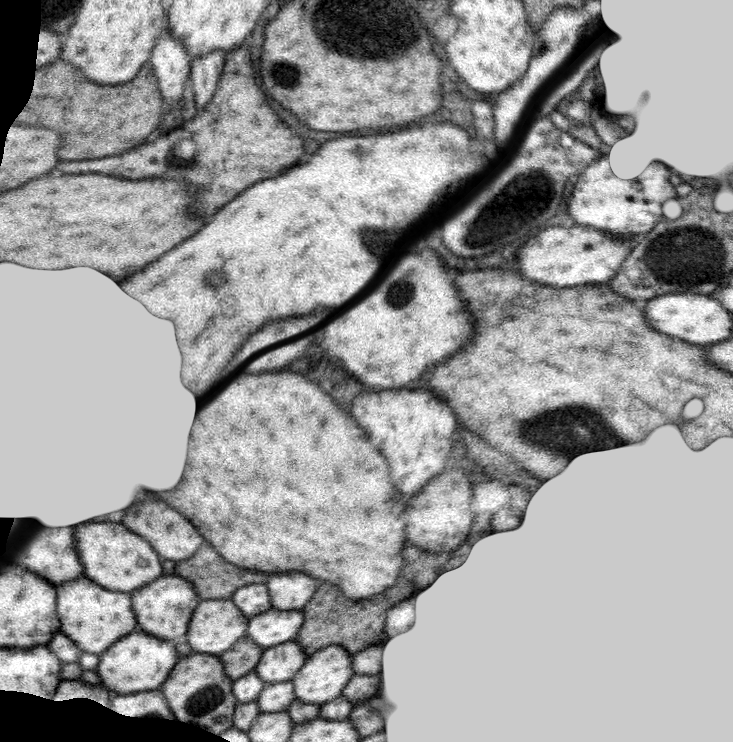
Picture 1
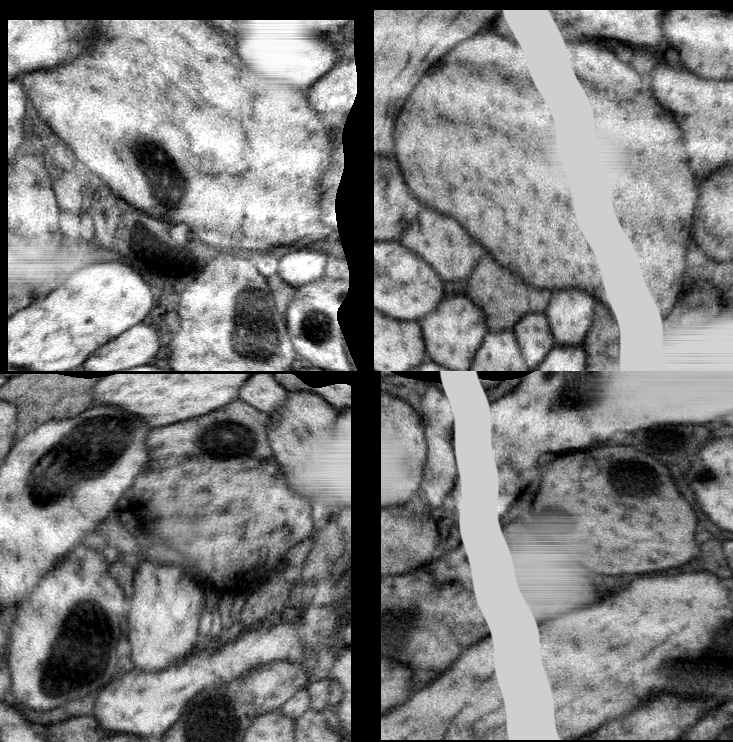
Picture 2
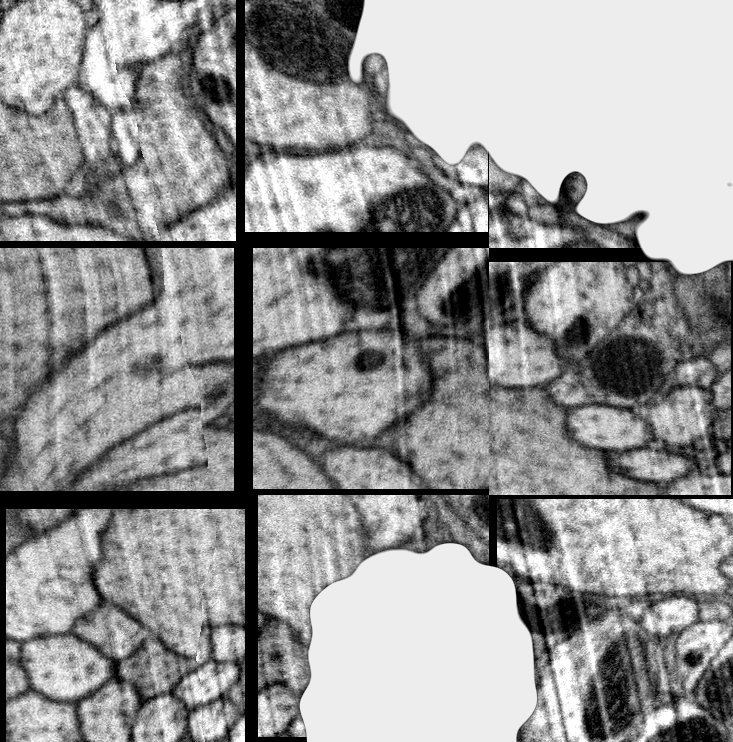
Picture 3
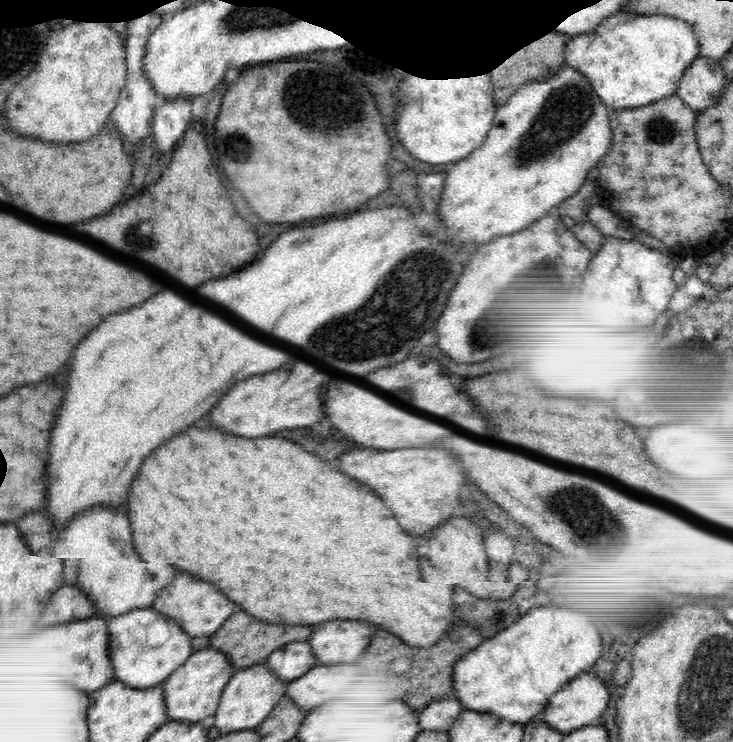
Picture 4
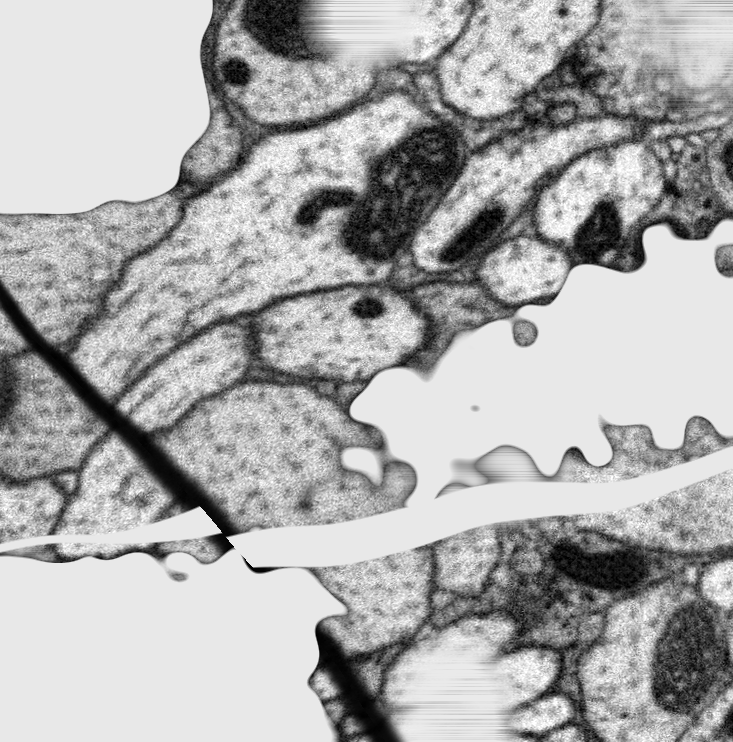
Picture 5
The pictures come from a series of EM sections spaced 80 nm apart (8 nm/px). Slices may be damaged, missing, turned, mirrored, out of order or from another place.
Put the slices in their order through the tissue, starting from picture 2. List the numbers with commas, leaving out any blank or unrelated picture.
2, 4, 1, 3, 5

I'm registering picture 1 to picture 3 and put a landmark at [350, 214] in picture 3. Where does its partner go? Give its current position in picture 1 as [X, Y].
[416, 196]

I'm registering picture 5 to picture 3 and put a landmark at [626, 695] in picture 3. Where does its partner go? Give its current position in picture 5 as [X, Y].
[698, 664]

